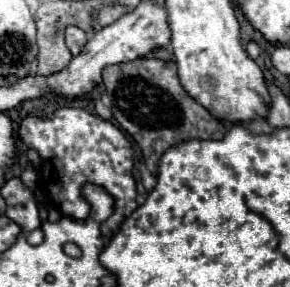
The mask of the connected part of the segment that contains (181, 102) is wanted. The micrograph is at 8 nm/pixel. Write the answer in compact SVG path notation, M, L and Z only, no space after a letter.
M137 58L135 62L125 62L119 64L119 68L111 68L111 76L103 76L105 82L105 94L111 100L111 110L113 110L113 118L115 122L129 134L133 136L133 140L139 144L145 164L147 168L157 174L157 162L161 160L161 154L169 148L175 146L179 142L185 140L221 140L227 132L227 126L213 118L201 104L197 104L181 86L179 78L177 78L177 66L173 62L165 62L165 60L155 60L155 58Z

